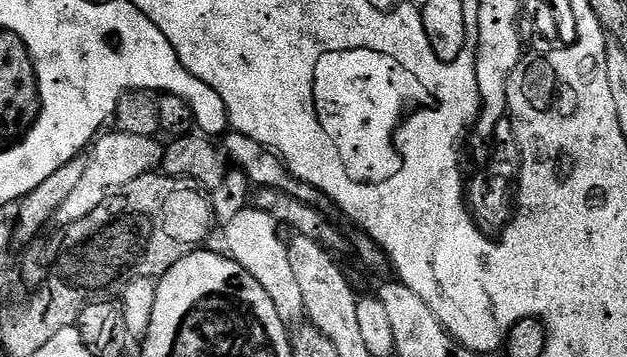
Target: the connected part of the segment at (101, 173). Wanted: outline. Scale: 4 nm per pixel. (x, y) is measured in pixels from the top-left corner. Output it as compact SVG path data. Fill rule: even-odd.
M118 129L109 131L100 134L94 140L90 148L91 155L86 156L87 168L81 177L81 182L73 188L73 193L69 193L69 197L65 197L61 209L57 209L54 222L60 223L60 228L66 229L71 224L81 221L81 217L89 217L89 213L93 213L97 205L101 205L110 195L129 185L129 181L137 181L137 177L152 174L158 168L155 166L158 163L160 166L164 162L165 151L161 143L159 147L158 138L133 137L133 133L125 133Z

